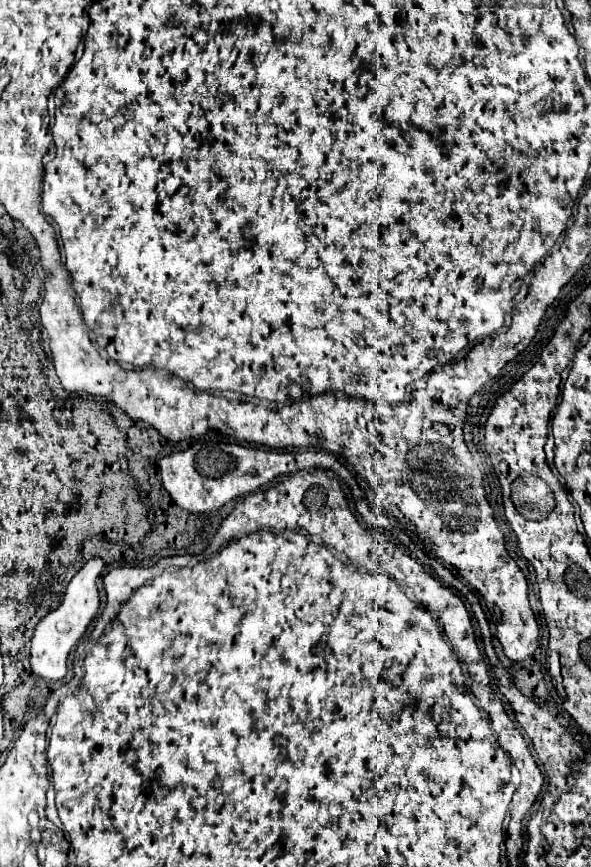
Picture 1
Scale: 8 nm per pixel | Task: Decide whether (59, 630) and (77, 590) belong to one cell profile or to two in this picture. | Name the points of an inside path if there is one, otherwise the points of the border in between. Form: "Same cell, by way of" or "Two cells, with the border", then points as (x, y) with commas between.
Same cell, by way of (67, 610)

